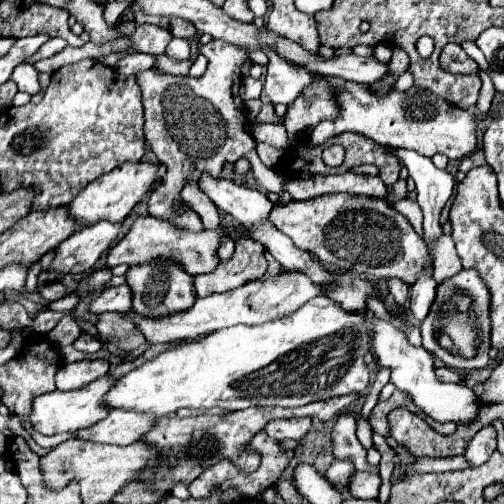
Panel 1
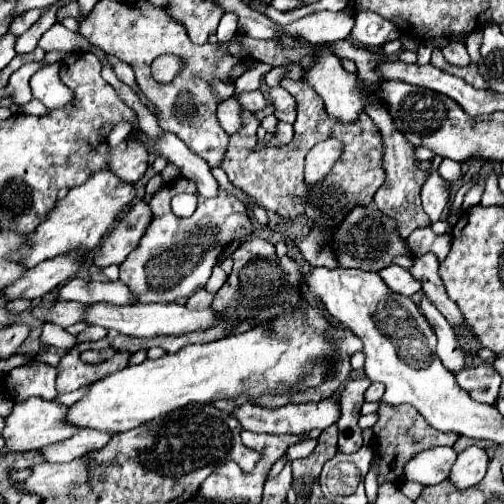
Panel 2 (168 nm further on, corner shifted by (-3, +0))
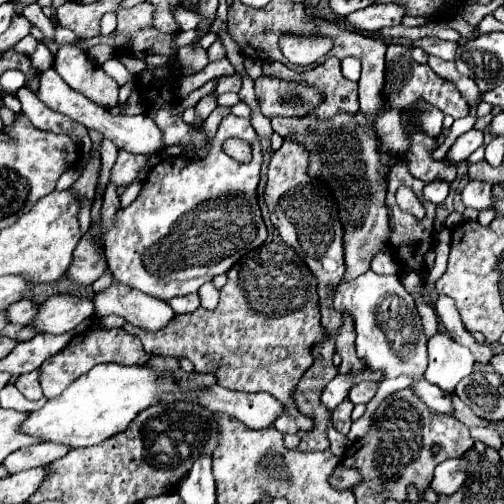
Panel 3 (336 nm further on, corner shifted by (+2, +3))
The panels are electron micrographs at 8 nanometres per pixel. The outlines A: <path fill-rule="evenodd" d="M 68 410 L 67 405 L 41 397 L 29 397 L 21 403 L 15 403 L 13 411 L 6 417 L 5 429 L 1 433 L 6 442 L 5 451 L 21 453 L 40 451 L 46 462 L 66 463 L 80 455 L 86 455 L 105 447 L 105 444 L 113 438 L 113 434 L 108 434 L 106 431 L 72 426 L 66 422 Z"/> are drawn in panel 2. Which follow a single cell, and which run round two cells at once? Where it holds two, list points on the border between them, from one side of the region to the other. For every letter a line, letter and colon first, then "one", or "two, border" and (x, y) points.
A: two, border (81, 427), (67, 438), (53, 442), (39, 450)

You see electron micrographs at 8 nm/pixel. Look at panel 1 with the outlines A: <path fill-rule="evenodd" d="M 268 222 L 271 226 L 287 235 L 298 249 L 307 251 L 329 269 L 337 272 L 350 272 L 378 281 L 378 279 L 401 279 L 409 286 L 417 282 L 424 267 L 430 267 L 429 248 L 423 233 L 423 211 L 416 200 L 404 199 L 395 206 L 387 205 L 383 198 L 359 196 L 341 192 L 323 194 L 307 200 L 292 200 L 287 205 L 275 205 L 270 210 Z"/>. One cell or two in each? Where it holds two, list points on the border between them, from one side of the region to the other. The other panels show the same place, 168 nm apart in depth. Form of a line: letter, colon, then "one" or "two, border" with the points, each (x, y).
A: two, border (393, 207), (407, 222), (423, 237)

